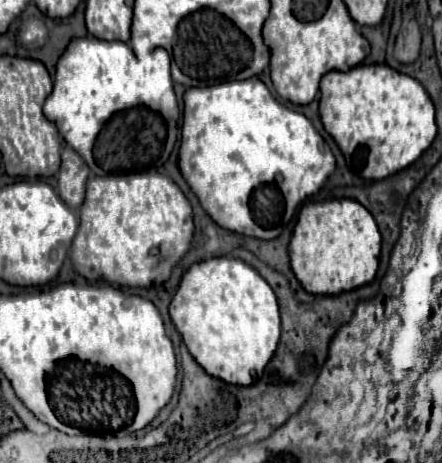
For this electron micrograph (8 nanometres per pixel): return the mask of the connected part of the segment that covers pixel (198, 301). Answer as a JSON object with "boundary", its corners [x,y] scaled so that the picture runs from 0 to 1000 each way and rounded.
{"boundary":[[[480,555],[439,568],[412,594],[407,616],[385,650],[385,685],[448,788],[480,814],[525,832],[570,832],[570,801],[575,810],[597,801],[633,732],[633,676],[615,620],[584,594],[575,577],[529,555]]]}

